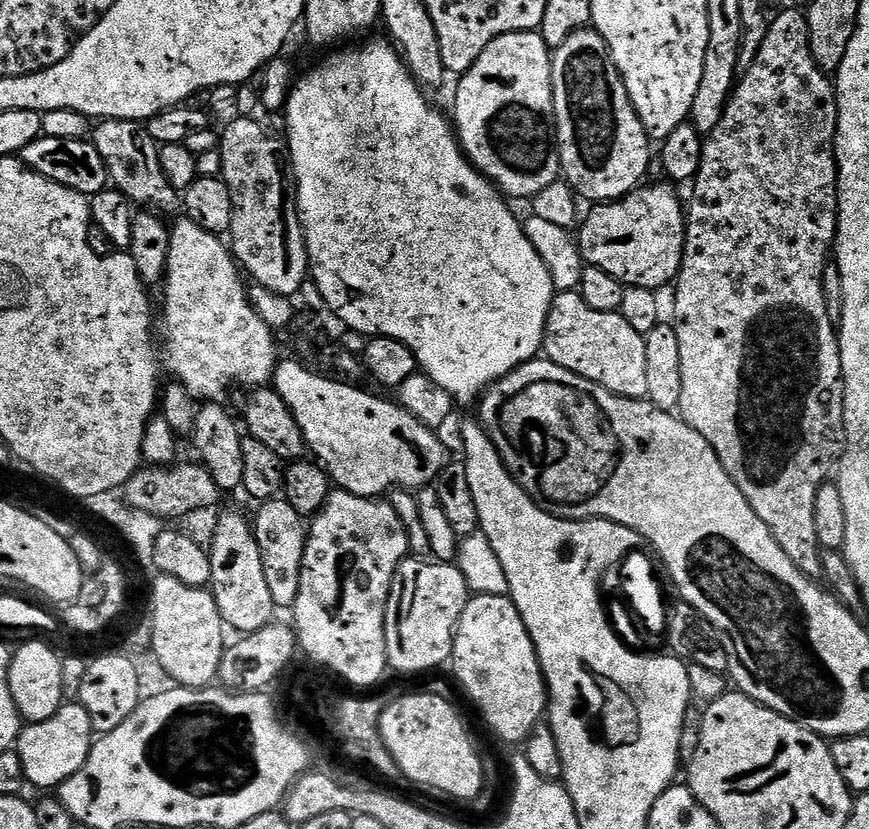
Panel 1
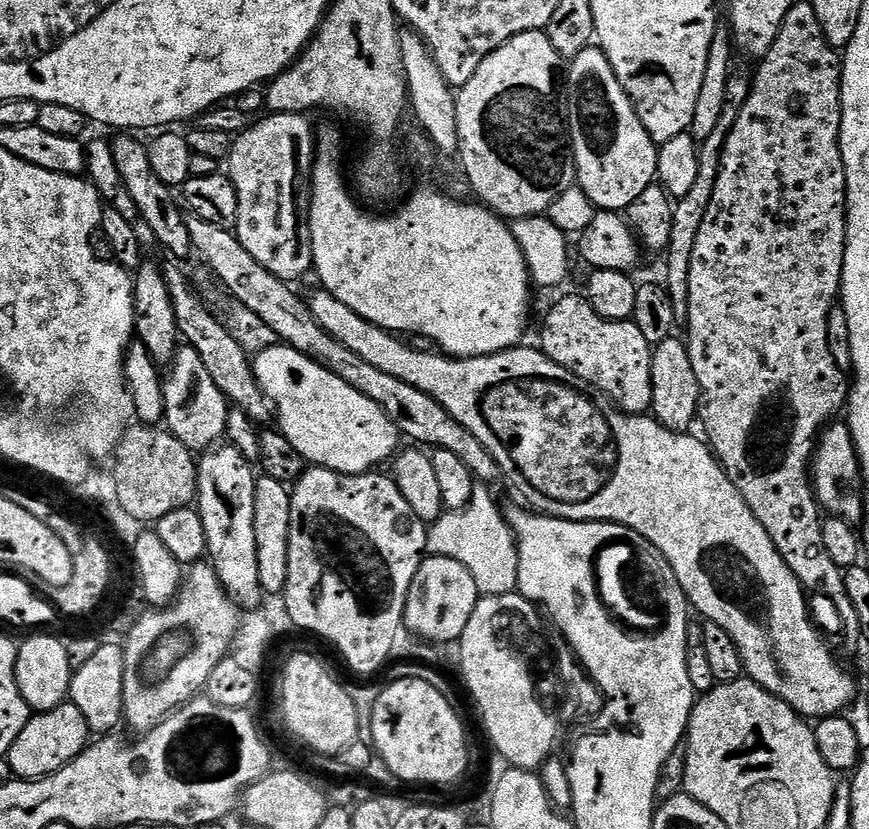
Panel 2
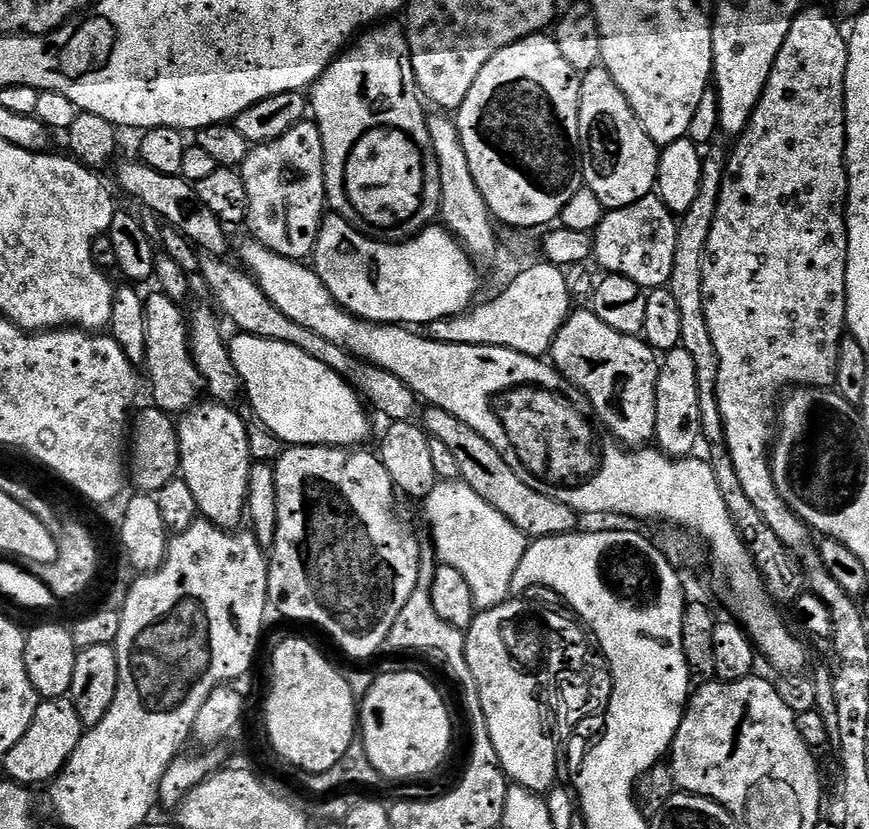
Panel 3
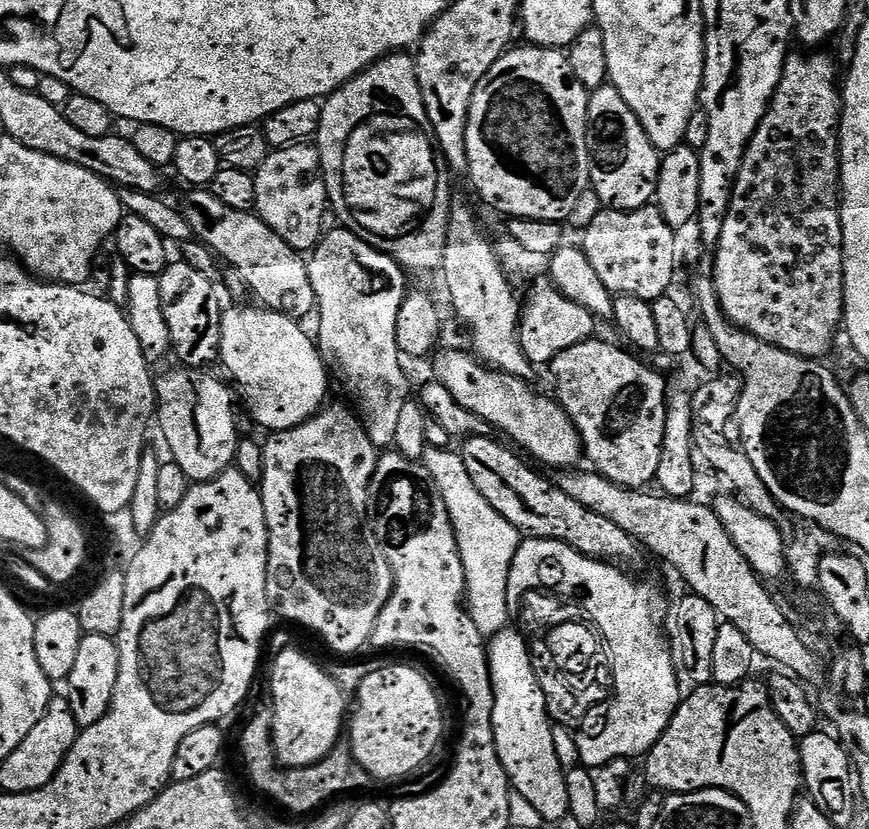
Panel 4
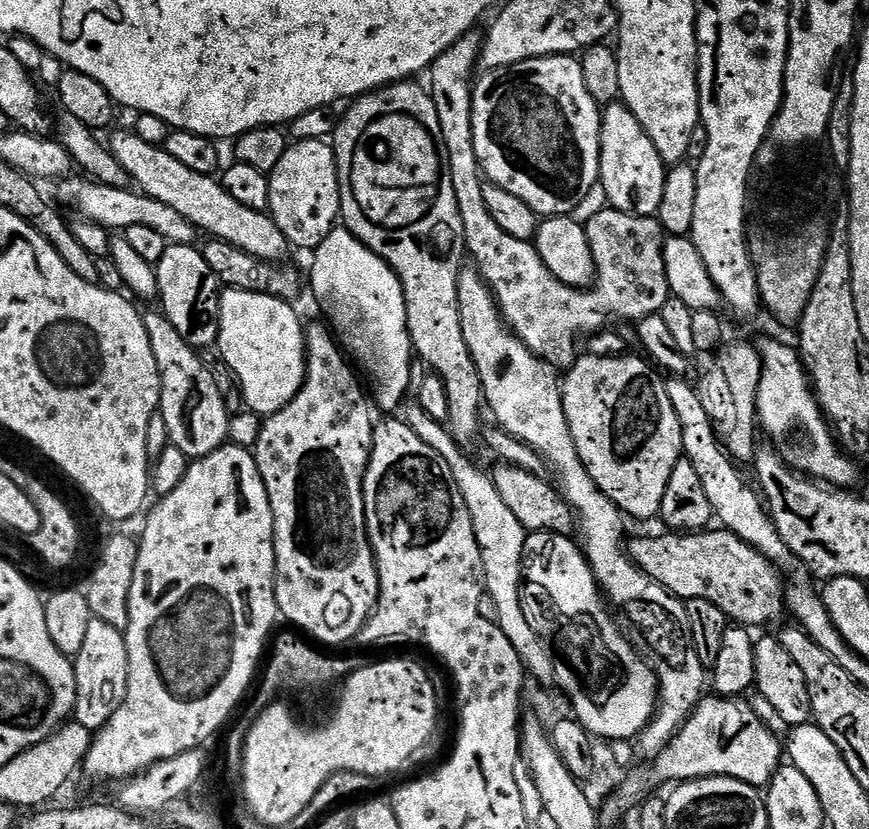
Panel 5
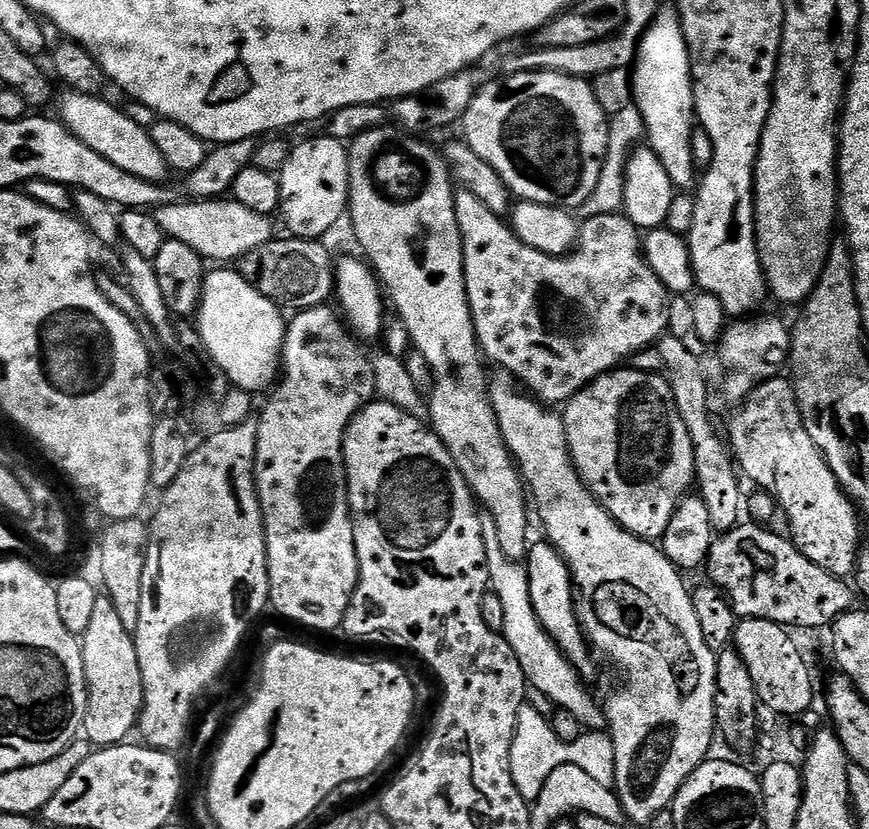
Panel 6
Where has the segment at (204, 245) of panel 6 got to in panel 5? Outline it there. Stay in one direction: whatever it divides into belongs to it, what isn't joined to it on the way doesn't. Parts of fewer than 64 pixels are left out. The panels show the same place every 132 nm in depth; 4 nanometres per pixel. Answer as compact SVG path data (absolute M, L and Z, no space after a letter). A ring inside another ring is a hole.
M73 174L61 179L55 188L57 196L55 199L65 209L73 208L78 214L77 217L100 224L107 230L114 230L114 228L123 230L130 224L137 224L138 226L150 226L150 230L158 230L158 234L162 234L162 238L166 238L169 244L195 245L197 243L198 229L190 222L186 222L186 218L182 218L182 214L170 210L170 206L162 206L162 202L143 195L139 191L114 189L80 174Z

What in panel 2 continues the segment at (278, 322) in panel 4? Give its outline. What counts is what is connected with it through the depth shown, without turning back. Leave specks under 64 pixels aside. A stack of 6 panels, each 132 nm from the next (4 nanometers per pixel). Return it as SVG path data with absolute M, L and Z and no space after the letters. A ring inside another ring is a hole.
M287 346L276 347L280 348L264 348L254 356L256 377L262 390L276 406L279 431L284 433L290 446L294 446L294 450L302 454L305 462L318 468L329 468L342 474L357 476L363 472L371 472L377 466L384 466L380 464L388 464L397 455L402 443L400 431L381 408L370 398L366 398L366 394L358 394L354 386L342 382L342 378L298 350Z

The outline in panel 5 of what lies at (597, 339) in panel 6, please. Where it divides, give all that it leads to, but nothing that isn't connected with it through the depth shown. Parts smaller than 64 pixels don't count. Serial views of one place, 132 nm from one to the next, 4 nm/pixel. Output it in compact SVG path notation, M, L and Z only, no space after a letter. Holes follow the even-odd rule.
M476 30L468 32L454 46L450 46L450 50L446 50L432 63L426 76L426 84L432 94L434 110L438 110L438 123L442 126L442 142L446 146L450 166L450 183L454 186L454 198L458 206L458 214L462 218L464 247L476 271L488 284L488 289L500 308L500 315L504 317L504 323L511 328L512 335L518 337L537 358L547 362L551 368L567 370L578 358L576 343L580 339L581 343L585 338L605 331L611 325L608 324L611 320L639 322L646 319L647 316L660 313L670 295L666 282L666 262L664 261L666 233L656 216L631 216L611 206L594 214L594 218L590 218L586 229L596 263L596 279L590 288L581 290L564 285L547 269L539 256L535 243L510 238L510 234L506 234L506 230L499 228L498 222L494 222L494 218L490 218L490 210L486 210L486 201L482 195L486 180L480 171L478 154L474 150L472 90L474 77L478 72L482 43L481 33L478 33L479 31Z

